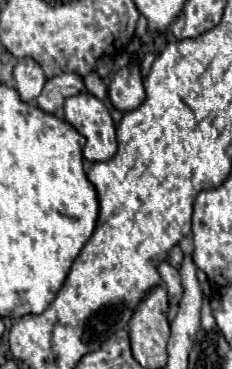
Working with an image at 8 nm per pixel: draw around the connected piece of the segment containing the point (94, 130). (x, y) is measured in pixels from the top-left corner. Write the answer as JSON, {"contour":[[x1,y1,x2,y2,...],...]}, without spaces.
{"contour":[[88,92,72,96,64,102,64,118,86,138,86,160,104,162,116,154,116,128,102,100]]}

